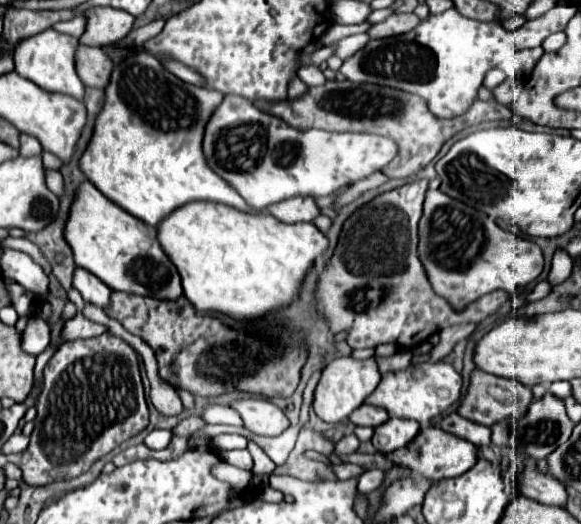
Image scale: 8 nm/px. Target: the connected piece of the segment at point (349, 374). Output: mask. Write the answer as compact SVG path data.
M352 356L336 358L322 370L320 382L314 388L314 412L328 424L342 422L348 418L352 410L356 410L366 400L366 396L370 396L376 390L378 382L380 372L374 358L368 360L356 360Z

